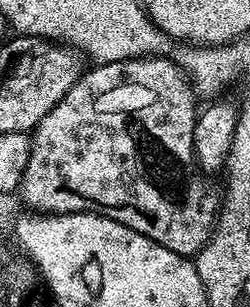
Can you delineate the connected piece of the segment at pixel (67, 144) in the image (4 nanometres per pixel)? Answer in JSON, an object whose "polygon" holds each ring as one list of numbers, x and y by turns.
{"polygon":[[171,57,126,59,125,61,117,61,116,63,100,63,92,66,90,69,84,70,83,76,81,76,81,78,75,82,73,89,69,89,69,93,65,93,65,97,61,97,61,101,57,101,57,105,53,105,53,109,49,109,49,113,45,113,45,117,41,117,41,121,35,126,34,131,30,132,31,152,29,153,29,165,25,165,25,177,21,181,21,185,19,186,17,192,18,198,23,198,23,203,25,206,27,206,24,208,30,209,32,212,41,215,68,215,69,213,81,213,82,211,88,211,94,215,104,215,113,221,117,221,121,225,125,225,129,229,133,229,137,233,141,233,145,237,149,237,153,241,157,241,157,245,165,245,165,249,169,249,173,253,188,257,198,255,199,248,209,241,211,232,215,230,215,220,219,218,219,212,221,210,221,191,220,188,215,188,214,185,207,180,210,178,208,178,206,174,200,173,197,170,195,150,193,149,193,125,195,124,197,118,197,107,195,111,195,102,197,102,197,96,195,94,194,87,191,86,190,79,187,78,187,74,185,74,185,72,178,67,174,61,174,58]]}

